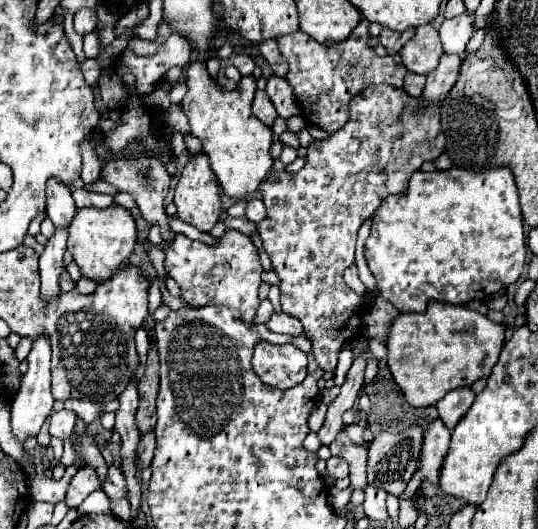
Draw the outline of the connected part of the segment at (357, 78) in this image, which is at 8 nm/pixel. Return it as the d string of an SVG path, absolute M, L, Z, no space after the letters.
M363 18L347 40L337 42L333 46L323 46L317 40L305 36L301 30L277 38L279 50L289 62L287 82L295 90L295 96L301 104L301 114L307 124L319 126L321 130L331 134L345 126L345 122L349 120L347 104L351 102L353 94L357 94L365 86L385 82L395 88L403 88L403 76L407 74L407 68L401 64L399 54L379 58L375 50L367 46L367 26L369 22L365 22Z

